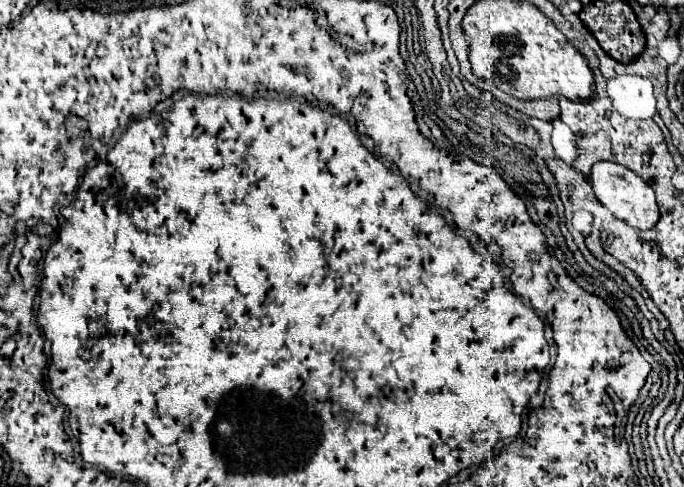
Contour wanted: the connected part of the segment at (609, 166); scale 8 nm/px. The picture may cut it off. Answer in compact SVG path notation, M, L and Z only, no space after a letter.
M598 161L594 163L588 181L594 189L596 199L620 221L624 221L630 227L636 229L652 229L658 219L660 219L660 211L654 199L654 191L630 169L618 165L618 163L610 163L610 161Z

